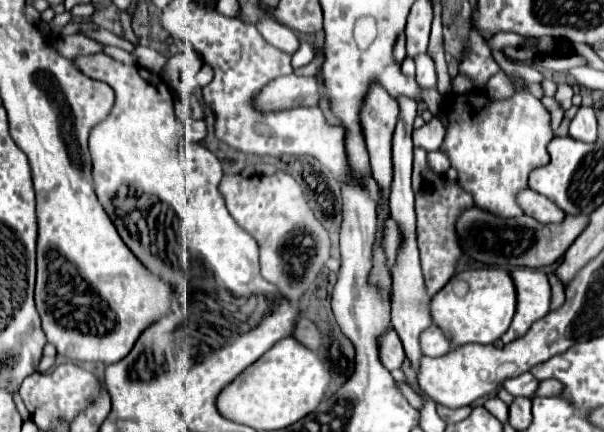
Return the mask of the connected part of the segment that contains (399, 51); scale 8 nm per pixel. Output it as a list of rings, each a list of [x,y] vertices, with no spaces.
[[[401,32],[401,36],[397,36],[395,48],[393,48],[393,58],[397,64],[401,64],[407,58],[407,50],[405,50],[405,34]]]

